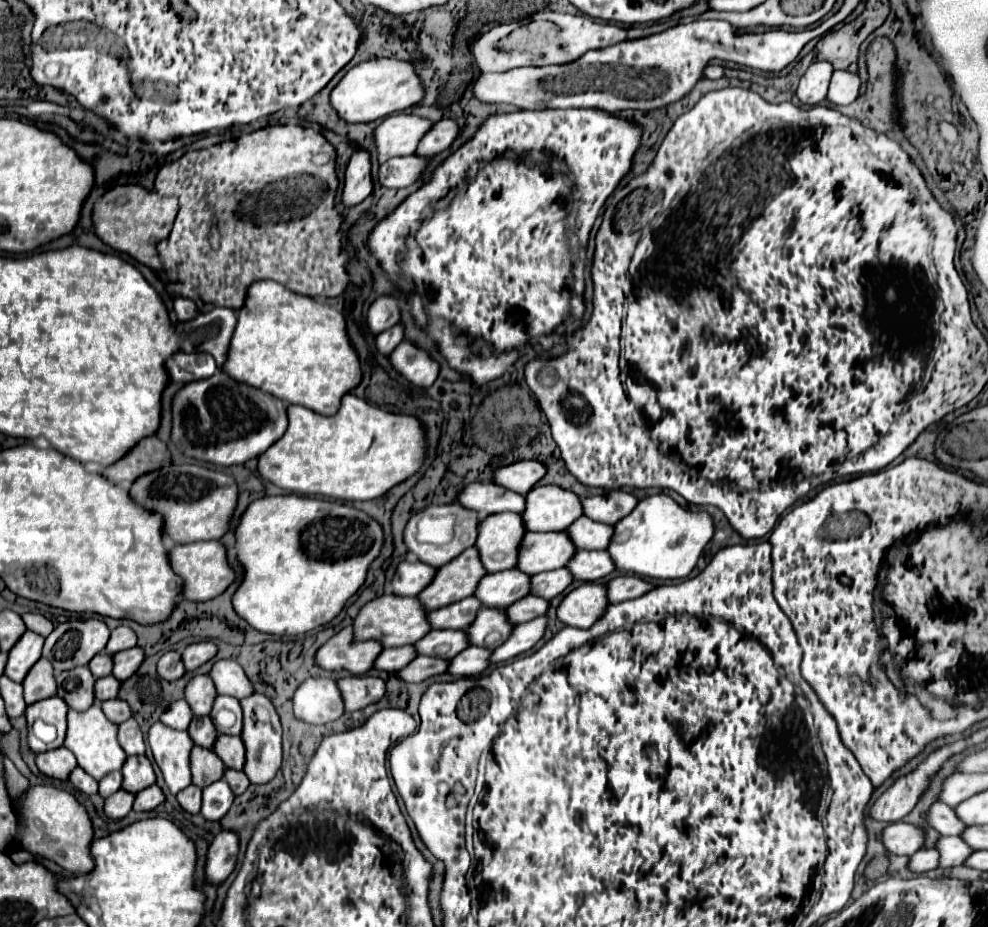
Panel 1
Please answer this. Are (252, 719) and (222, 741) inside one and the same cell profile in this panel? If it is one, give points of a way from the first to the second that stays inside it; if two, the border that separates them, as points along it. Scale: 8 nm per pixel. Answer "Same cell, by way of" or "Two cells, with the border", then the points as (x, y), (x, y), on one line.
Two cells, with the border (241, 736), (243, 738), (243, 743), (246, 749), (246, 761), (243, 770)

